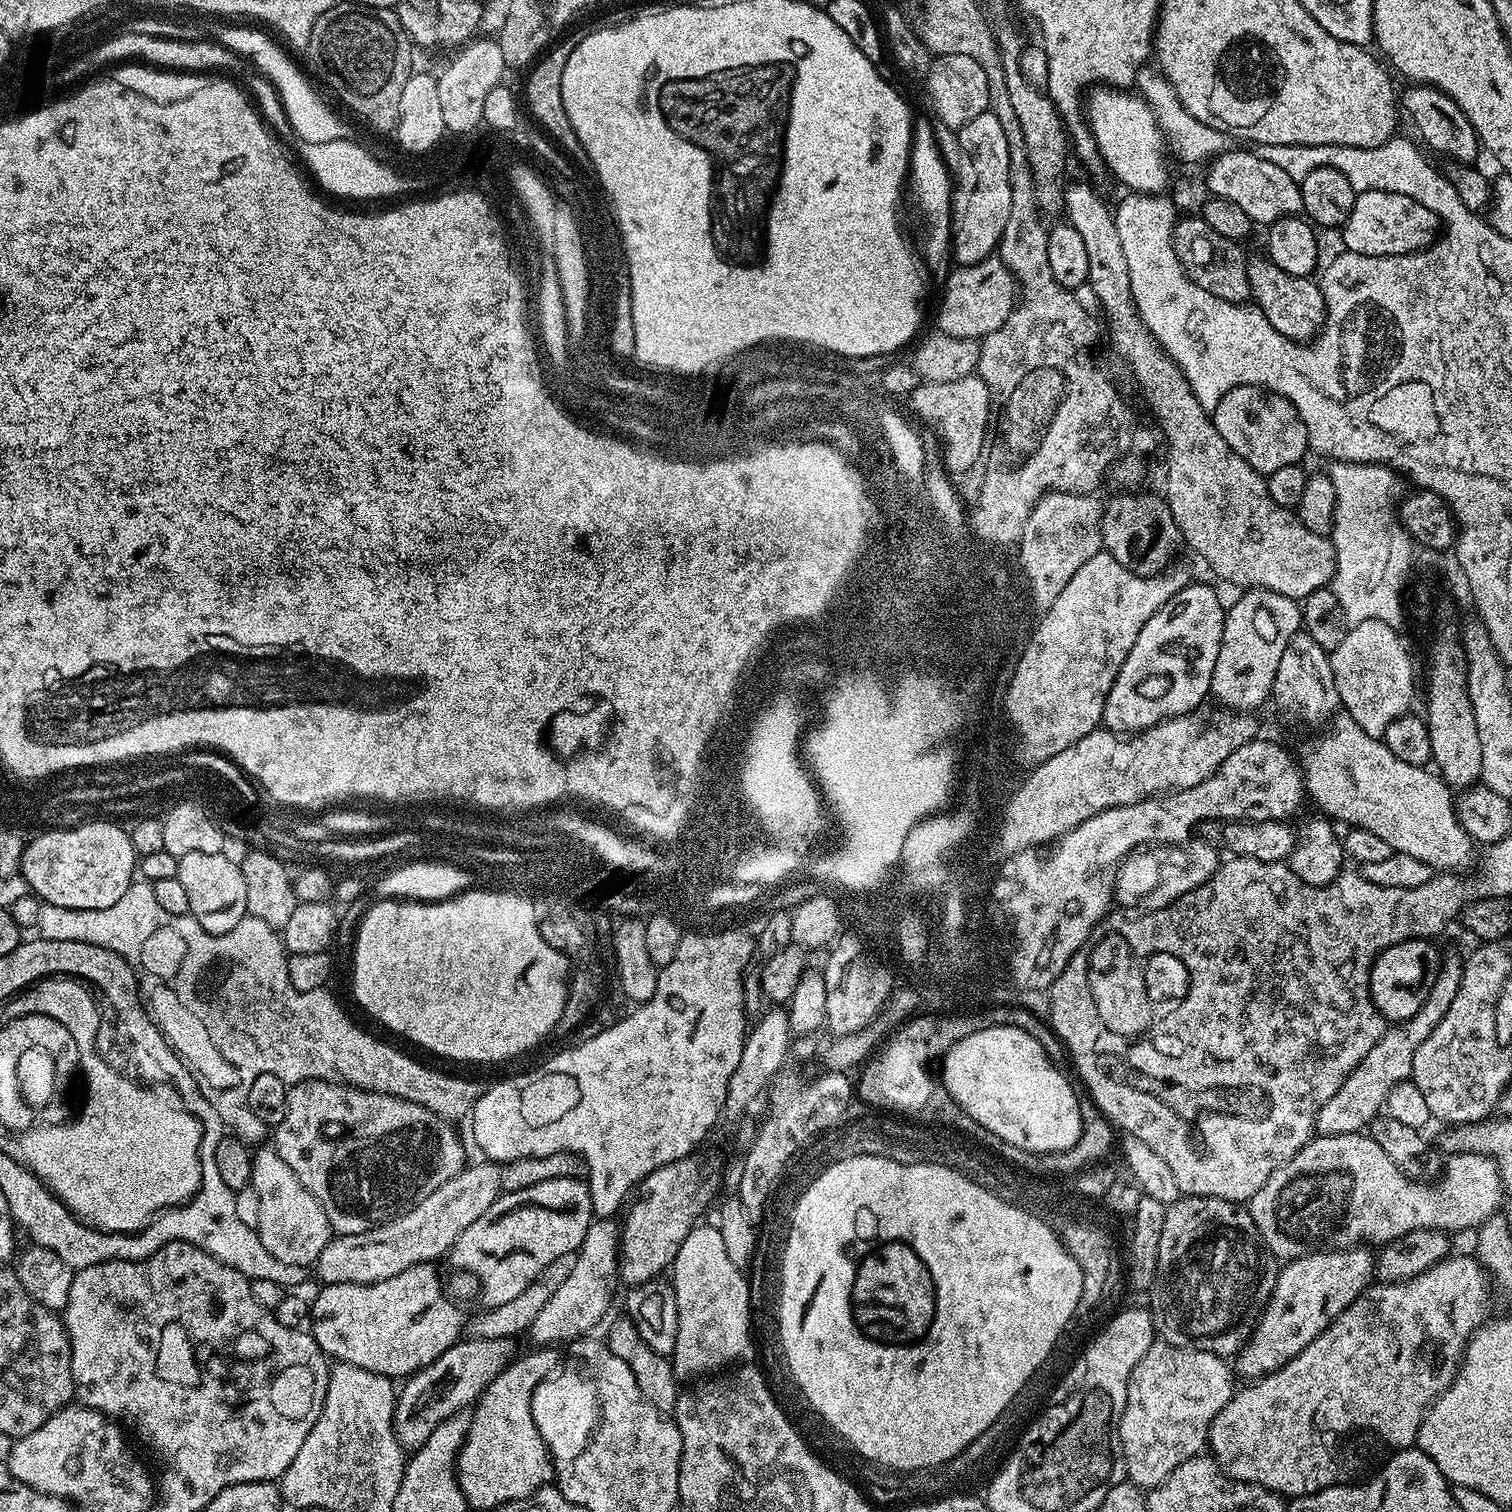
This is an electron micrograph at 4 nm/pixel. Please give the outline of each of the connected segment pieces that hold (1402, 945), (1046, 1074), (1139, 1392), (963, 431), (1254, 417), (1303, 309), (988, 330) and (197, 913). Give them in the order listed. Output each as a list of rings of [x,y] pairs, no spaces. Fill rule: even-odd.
[[[1431,939],[1403,940],[1394,946],[1390,946],[1374,962],[1368,979],[1368,989],[1372,995],[1374,1006],[1384,1015],[1385,1021],[1399,1022],[1412,1016],[1422,1006],[1422,1002],[1428,996],[1428,991],[1434,986],[1436,975],[1440,972],[1442,963],[1441,949],[1436,949]]]
[[[994,1025],[978,1030],[962,1038],[942,1056],[944,1076],[942,1083],[950,1098],[976,1123],[1008,1143],[1023,1151],[1039,1154],[1067,1152],[1078,1142],[1082,1130],[1080,1117],[1080,1096],[1072,1089],[1072,1084],[1060,1073],[1061,1069],[1034,1042],[1025,1030],[1014,1026]]]
[[[1153,1342],[1142,1354],[1138,1366],[1130,1374],[1126,1390],[1126,1406],[1120,1419],[1120,1445],[1124,1455],[1127,1479],[1139,1488],[1158,1487],[1182,1462],[1201,1455],[1208,1442],[1208,1428],[1217,1414],[1228,1405],[1234,1395],[1233,1373],[1212,1352],[1199,1352],[1196,1346],[1181,1346],[1176,1342]]]
[[[973,374],[966,378],[958,378],[958,382],[934,382],[936,388],[919,388],[910,397],[912,408],[916,416],[924,424],[929,424],[931,431],[942,445],[944,464],[960,471],[976,465],[986,451],[986,437],[990,432],[990,394],[986,390],[986,382],[982,382],[979,375]]]
[[[1238,386],[1230,390],[1210,412],[1212,424],[1222,434],[1226,446],[1243,458],[1255,472],[1267,474],[1278,466],[1301,463],[1309,451],[1308,435],[1298,410],[1286,398],[1265,392],[1258,386]]]
[[[1264,254],[1254,257],[1253,260],[1251,257],[1247,261],[1247,267],[1248,281],[1252,291],[1251,299],[1254,301],[1255,307],[1259,308],[1260,313],[1268,319],[1270,326],[1274,326],[1274,330],[1278,334],[1282,334],[1291,340],[1297,342],[1311,341],[1326,323],[1324,295],[1320,293],[1319,283],[1306,276],[1291,276],[1286,274],[1286,270],[1278,270],[1278,266],[1274,266],[1274,262]]]
[[[996,254],[977,264],[953,267],[943,288],[944,297],[941,298],[940,309],[936,312],[935,327],[950,338],[966,338],[977,342],[983,340],[994,334],[994,330],[998,330],[998,326],[1002,326],[1006,318],[1010,318],[1018,303],[1016,279]]]
[[[186,854],[180,857],[180,870],[176,879],[182,882],[186,894],[190,897],[191,915],[206,930],[215,936],[221,936],[244,921],[248,911],[246,878],[239,863],[231,860],[228,854]]]

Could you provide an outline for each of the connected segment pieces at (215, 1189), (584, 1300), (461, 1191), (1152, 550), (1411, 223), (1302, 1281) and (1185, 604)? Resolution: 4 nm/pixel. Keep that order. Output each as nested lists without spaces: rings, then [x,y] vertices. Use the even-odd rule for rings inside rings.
[[[214,1162],[206,1166],[206,1182],[204,1192],[200,1192],[200,1200],[192,1204],[192,1208],[184,1208],[184,1212],[172,1212],[168,1220],[160,1220],[156,1228],[150,1228],[150,1234],[133,1234],[129,1240],[108,1240],[104,1248],[108,1248],[108,1260],[112,1260],[112,1252],[116,1252],[116,1260],[145,1260],[158,1249],[174,1242],[185,1240],[206,1250],[214,1258],[218,1258],[226,1266],[243,1272],[249,1280],[265,1280],[278,1282],[286,1290],[292,1290],[295,1284],[300,1284],[306,1275],[302,1266],[290,1266],[286,1262],[278,1262],[262,1246],[260,1233],[255,1228],[246,1226],[242,1218],[238,1218],[238,1209],[234,1207],[236,1193],[222,1182],[222,1173]]]
[[[612,1218],[597,1219],[588,1227],[586,1238],[578,1249],[574,1270],[570,1270],[570,1278],[562,1282],[558,1294],[554,1294],[538,1318],[534,1318],[530,1329],[533,1345],[556,1346],[559,1345],[559,1340],[578,1340],[591,1333],[592,1327],[607,1314],[608,1303],[612,1300],[612,1283],[617,1283],[618,1280],[621,1236],[617,1221]]]
[[[469,1163],[450,1182],[442,1182],[430,1198],[422,1198],[414,1210],[362,1234],[337,1235],[330,1240],[326,1250],[315,1262],[314,1271],[321,1285],[373,1284],[418,1266],[439,1261],[439,1256],[449,1251],[455,1240],[502,1194],[501,1169],[495,1163]]]
[[[1124,490],[1113,498],[1109,504],[1105,503],[1100,518],[1100,533],[1104,539],[1103,551],[1109,552],[1118,563],[1126,570],[1130,570],[1139,576],[1157,576],[1173,563],[1176,547],[1181,547],[1180,531],[1174,522],[1174,514],[1170,514],[1168,501],[1163,495],[1151,496],[1141,490]]]
[[[1365,188],[1357,195],[1354,210],[1350,210],[1350,218],[1343,226],[1343,247],[1354,254],[1366,254],[1367,256],[1405,256],[1430,247],[1437,239],[1441,228],[1440,217],[1431,208],[1422,206],[1422,202],[1418,202],[1406,194],[1388,192],[1386,188]]]
[[[1357,1246],[1355,1248],[1345,1248],[1343,1250],[1337,1250],[1335,1252],[1325,1252],[1323,1250],[1319,1252],[1310,1252],[1306,1256],[1300,1256],[1297,1260],[1289,1260],[1287,1263],[1283,1265],[1284,1268],[1280,1273],[1276,1276],[1276,1285],[1272,1288],[1272,1293],[1268,1296],[1268,1301],[1264,1304],[1264,1309],[1260,1312],[1260,1321],[1256,1324],[1256,1329],[1252,1332],[1252,1337],[1249,1338],[1248,1341],[1244,1344],[1244,1349],[1241,1350],[1240,1353],[1236,1356],[1236,1368],[1235,1371],[1239,1373],[1241,1372],[1244,1376],[1252,1376],[1248,1378],[1259,1378],[1261,1376],[1268,1376],[1271,1372],[1277,1372],[1278,1369],[1281,1368],[1282,1365],[1288,1364],[1291,1360],[1299,1354],[1303,1348],[1306,1346],[1310,1346],[1316,1341],[1322,1333],[1328,1329],[1328,1325],[1332,1324],[1341,1316],[1346,1309],[1351,1306],[1357,1298],[1359,1298],[1362,1293],[1364,1293],[1365,1288],[1369,1287],[1373,1283],[1374,1280],[1374,1256],[1370,1251],[1367,1252],[1367,1247]]]
[[[1199,582],[1187,584],[1181,592],[1174,594],[1174,598],[1170,598],[1170,602],[1153,612],[1141,630],[1144,636],[1138,635],[1130,650],[1130,659],[1124,665],[1124,672],[1117,674],[1116,681],[1104,697],[1103,727],[1117,734],[1135,734],[1161,724],[1163,720],[1185,716],[1187,712],[1201,707],[1212,691],[1214,662],[1218,662],[1218,646],[1222,646],[1225,615],[1226,608],[1220,605],[1219,594],[1210,585]]]

